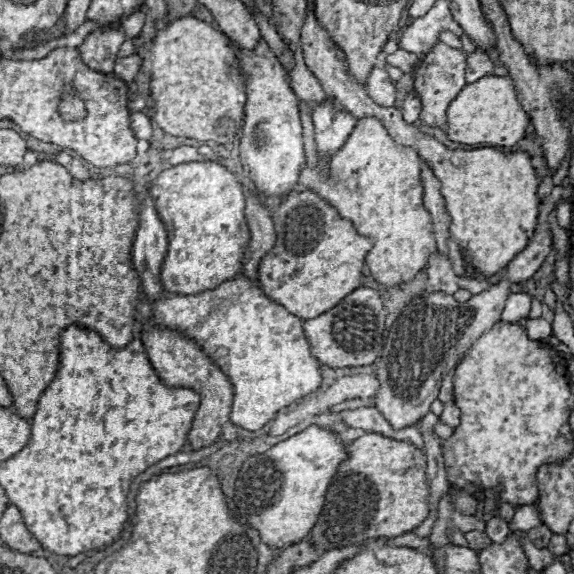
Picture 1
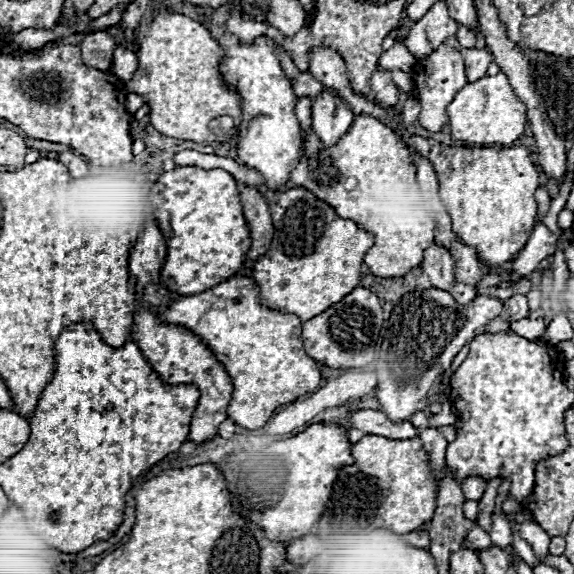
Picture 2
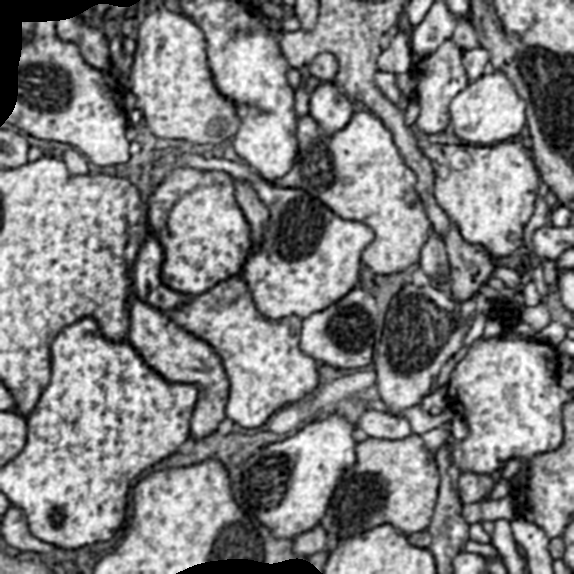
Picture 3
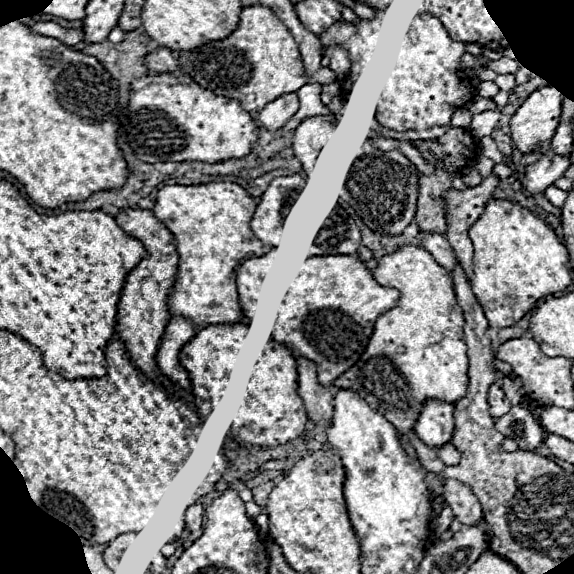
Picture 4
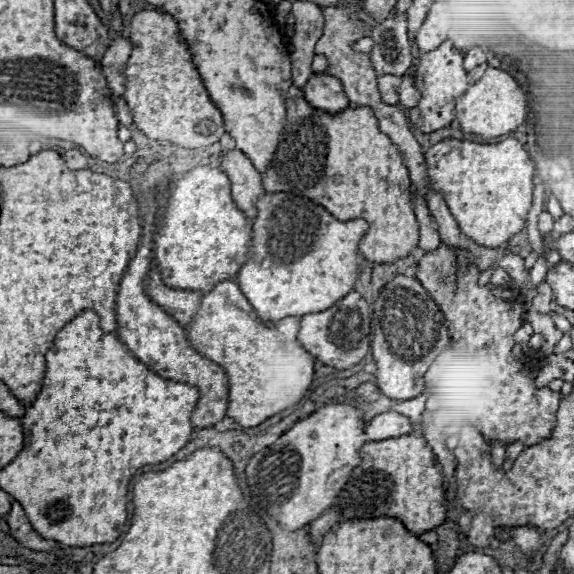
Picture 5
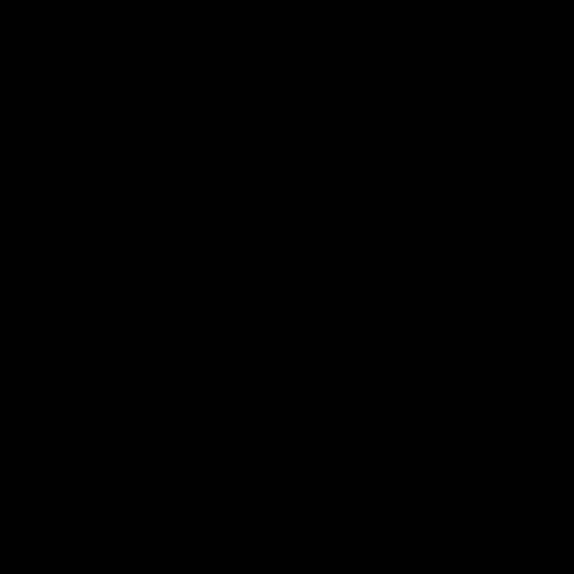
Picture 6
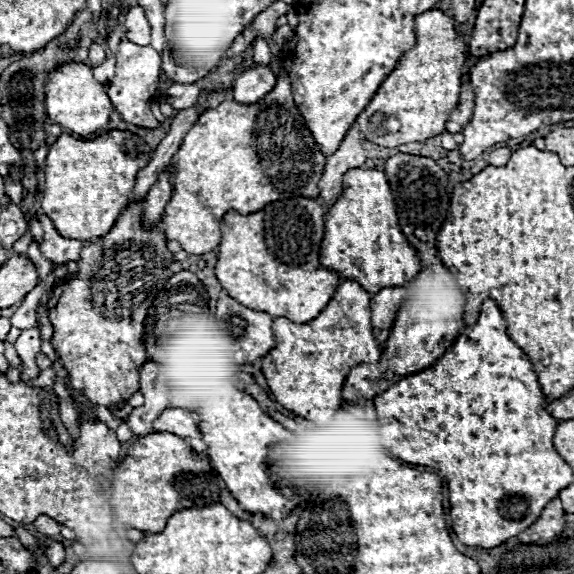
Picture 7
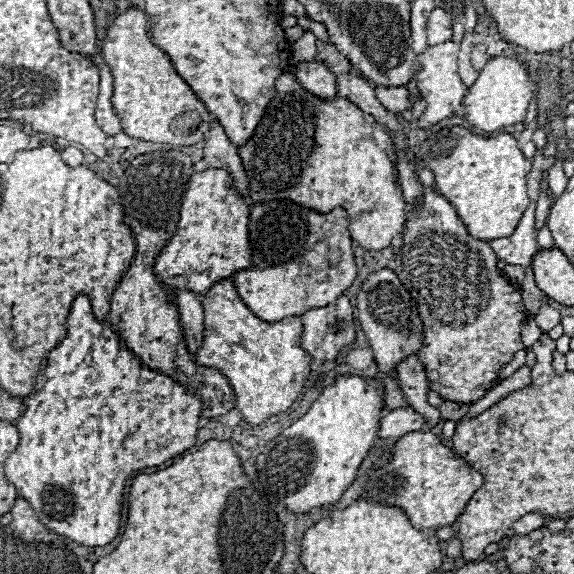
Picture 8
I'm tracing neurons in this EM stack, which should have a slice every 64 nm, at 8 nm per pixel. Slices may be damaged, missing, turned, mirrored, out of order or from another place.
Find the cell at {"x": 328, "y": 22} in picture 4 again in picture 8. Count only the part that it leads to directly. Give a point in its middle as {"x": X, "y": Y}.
{"x": 565, "y": 437}

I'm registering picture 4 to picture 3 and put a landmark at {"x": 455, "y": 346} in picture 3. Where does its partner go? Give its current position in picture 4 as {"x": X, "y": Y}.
{"x": 402, "y": 149}

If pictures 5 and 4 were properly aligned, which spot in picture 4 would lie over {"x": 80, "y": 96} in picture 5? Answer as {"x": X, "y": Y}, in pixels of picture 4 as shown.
{"x": 234, "y": 567}

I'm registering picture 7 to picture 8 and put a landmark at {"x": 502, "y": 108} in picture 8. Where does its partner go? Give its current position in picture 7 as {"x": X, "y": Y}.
{"x": 71, "y": 108}

